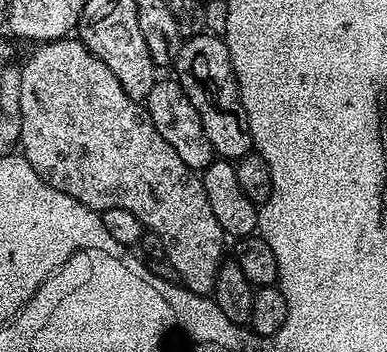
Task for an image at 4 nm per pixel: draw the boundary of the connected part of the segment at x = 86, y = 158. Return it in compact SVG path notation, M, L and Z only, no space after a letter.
M80 38L50 39L49 42L40 44L36 50L37 52L26 61L25 67L20 68L21 88L19 89L19 101L16 104L21 120L20 154L24 155L31 169L35 169L35 173L39 173L39 177L47 185L59 189L59 193L67 193L67 197L75 197L75 201L87 205L91 210L100 213L107 209L127 209L127 213L135 213L135 217L139 217L144 230L154 231L159 233L159 237L163 237L165 258L169 259L171 265L175 265L183 286L200 295L209 295L215 285L217 270L227 255L225 252L227 236L225 230L219 225L219 221L215 221L215 213L211 213L211 205L207 201L207 193L201 184L200 174L189 170L187 165L183 165L179 153L175 153L175 149L171 149L171 145L163 141L159 129L155 129L144 106L125 92L123 85L119 85L119 77L115 77L115 73L111 73L111 69L107 69L107 65L103 65L103 61L99 61L99 57L95 57L95 53L91 53L91 49L87 49L87 45L83 45Z

